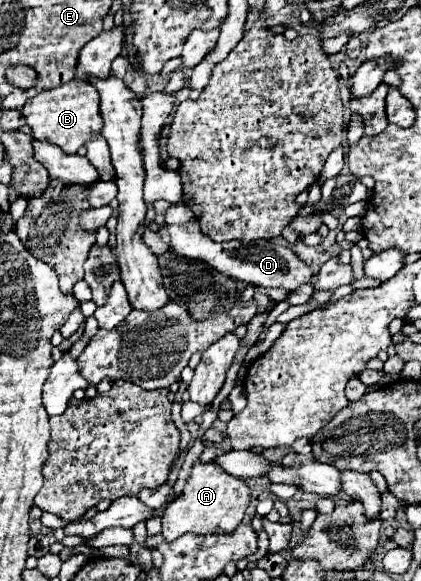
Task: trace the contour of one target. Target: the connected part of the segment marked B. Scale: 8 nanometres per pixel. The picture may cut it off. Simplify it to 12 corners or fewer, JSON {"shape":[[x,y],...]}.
{"shape":[[75,78],[21,108],[31,136],[77,154],[101,134],[99,92]]}

